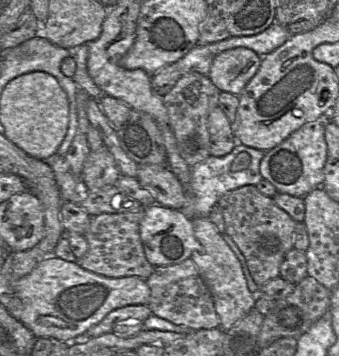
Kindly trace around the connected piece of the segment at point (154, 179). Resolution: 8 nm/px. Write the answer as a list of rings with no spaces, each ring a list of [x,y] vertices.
[[[139,165],[137,179],[153,194],[155,204],[176,210],[185,206],[185,188],[168,166]]]

